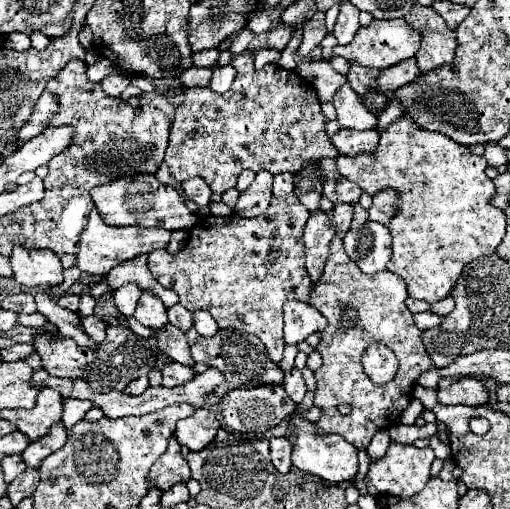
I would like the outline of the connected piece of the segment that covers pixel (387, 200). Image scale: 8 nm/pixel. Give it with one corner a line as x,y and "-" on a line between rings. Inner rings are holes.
381,190
373,196
373,204
369,208
369,220
381,222
381,224
389,224
391,216
395,214
395,200
397,200
397,192
395,190

